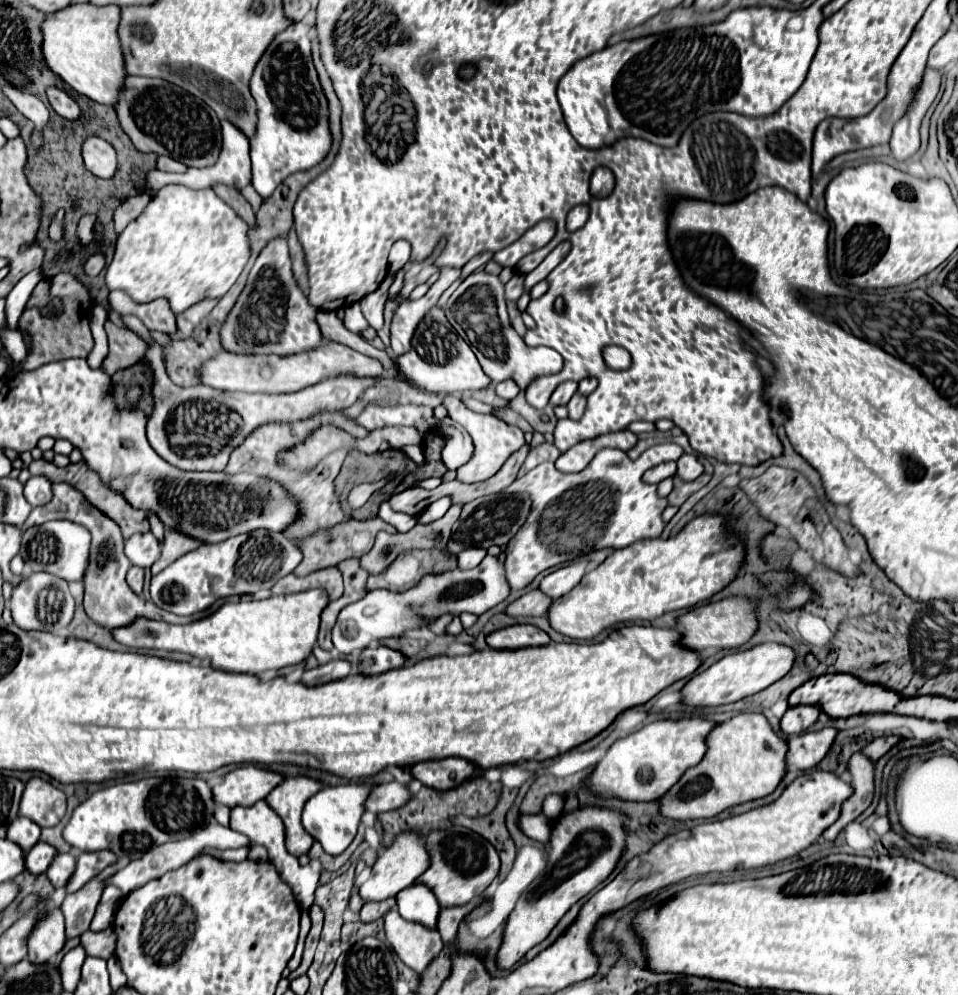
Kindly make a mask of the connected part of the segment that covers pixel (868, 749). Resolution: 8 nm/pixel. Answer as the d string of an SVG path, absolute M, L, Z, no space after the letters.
M879 737L879 739L873 739L871 743L867 743L861 753L871 759L871 761L877 761L879 757L883 757L895 743L899 741L899 737Z

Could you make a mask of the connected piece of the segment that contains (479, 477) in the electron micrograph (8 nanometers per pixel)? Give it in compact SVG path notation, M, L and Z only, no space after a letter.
M443 395L443 407L447 409L449 417L459 423L473 439L473 457L461 465L457 469L457 479L463 481L463 483L477 483L477 481L485 481L489 475L497 473L497 469L501 469L501 465L507 461L507 457L517 451L521 445L525 445L525 439L523 439L523 431L519 427L513 427L513 425L507 425L505 421L497 419L495 415L481 415L481 413L475 413L471 409L467 409L459 397L455 395Z

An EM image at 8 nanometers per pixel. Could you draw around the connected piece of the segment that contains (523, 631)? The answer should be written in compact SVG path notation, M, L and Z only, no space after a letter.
M513 625L487 635L485 641L491 649L523 649L547 645L549 637L533 625Z

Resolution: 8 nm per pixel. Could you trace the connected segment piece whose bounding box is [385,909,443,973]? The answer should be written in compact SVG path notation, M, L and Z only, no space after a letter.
M397 909L385 915L385 933L399 959L417 973L423 973L443 949L439 933L405 921Z

